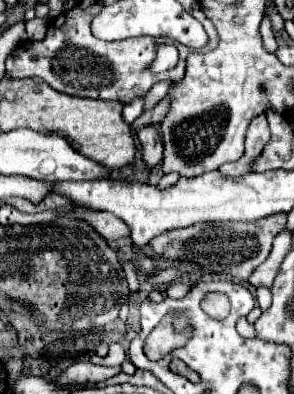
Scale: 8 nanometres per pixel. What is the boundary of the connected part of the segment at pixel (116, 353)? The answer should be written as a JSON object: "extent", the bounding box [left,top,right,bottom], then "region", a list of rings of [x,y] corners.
{"extent":[92,344,126,366],"region":[[[112,344],[106,358],[92,356],[92,362],[94,362],[94,364],[104,364],[104,366],[118,366],[118,364],[122,364],[124,360],[126,360],[126,354],[124,354],[124,348],[122,348],[120,344]]]}

